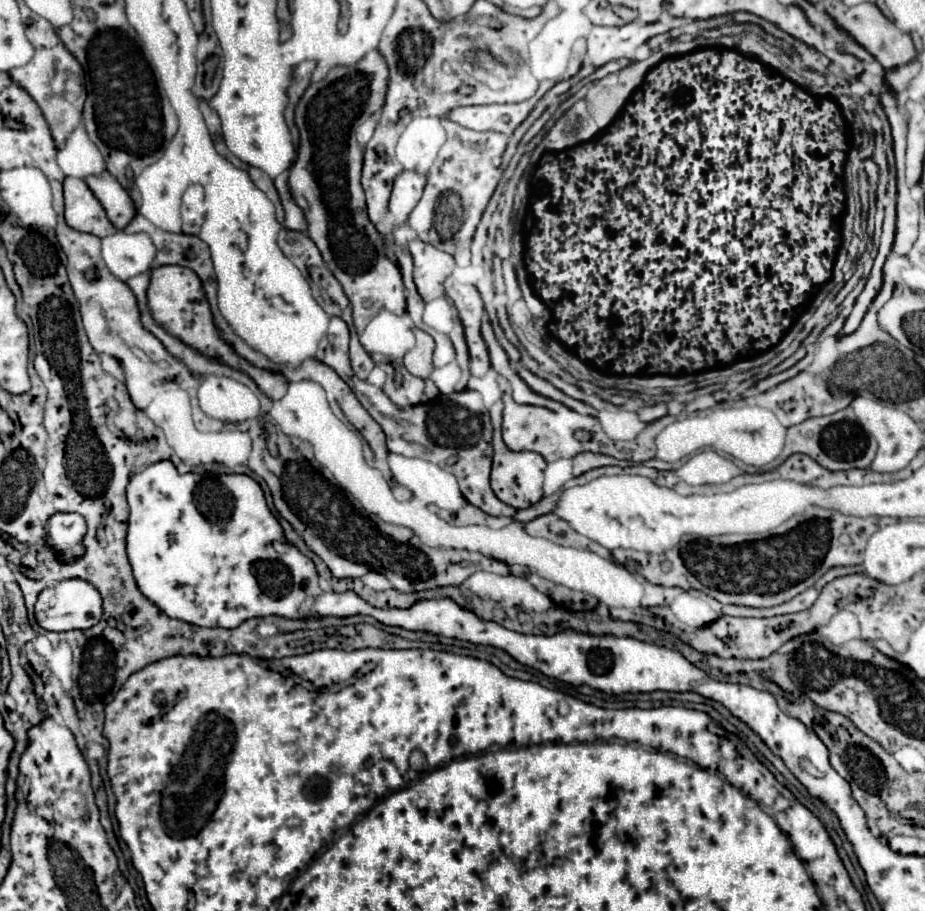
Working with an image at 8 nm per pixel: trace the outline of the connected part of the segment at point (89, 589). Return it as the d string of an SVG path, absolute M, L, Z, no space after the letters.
M64 580L52 590L44 590L36 602L36 622L50 632L68 632L68 630L86 630L98 624L102 618L102 598L92 584L86 580Z

